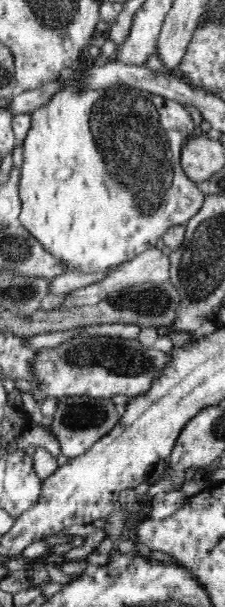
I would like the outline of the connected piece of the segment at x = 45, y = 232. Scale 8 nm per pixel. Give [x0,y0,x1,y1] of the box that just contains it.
[18,69,205,274]

